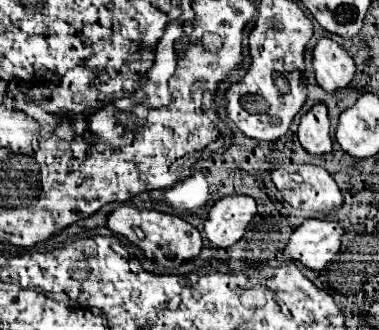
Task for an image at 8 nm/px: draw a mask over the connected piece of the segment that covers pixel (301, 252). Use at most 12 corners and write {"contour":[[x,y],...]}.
{"contour":[[309,219],[293,231],[285,259],[323,271],[339,251],[343,229]]}

